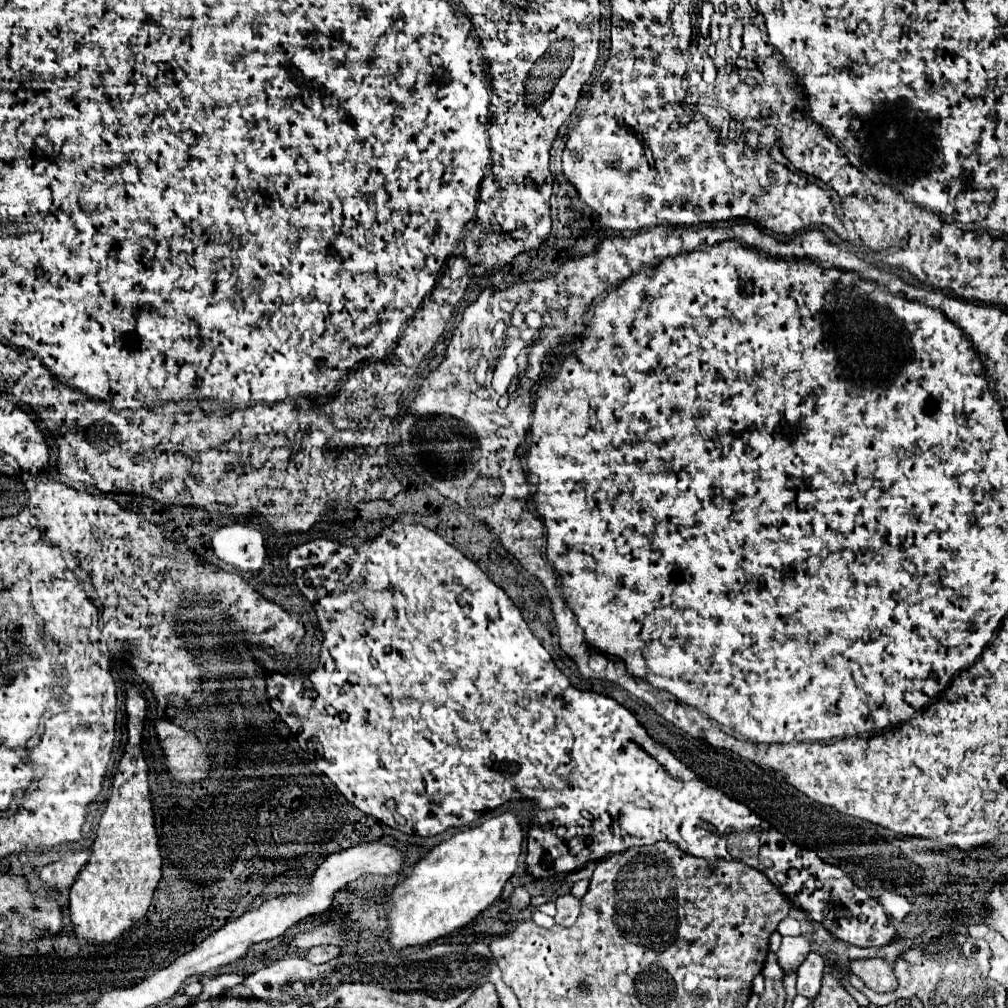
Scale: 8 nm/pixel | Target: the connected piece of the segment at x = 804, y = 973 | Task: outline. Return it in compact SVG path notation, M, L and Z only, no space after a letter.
M810 952L808 958L798 968L798 994L806 998L816 998L822 986L824 958L818 952Z

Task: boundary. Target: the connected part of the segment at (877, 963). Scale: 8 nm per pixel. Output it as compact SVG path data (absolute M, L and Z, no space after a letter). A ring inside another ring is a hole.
M882 958L852 960L850 962L850 972L856 974L874 992L892 992L898 986L892 966L888 962L884 962Z

